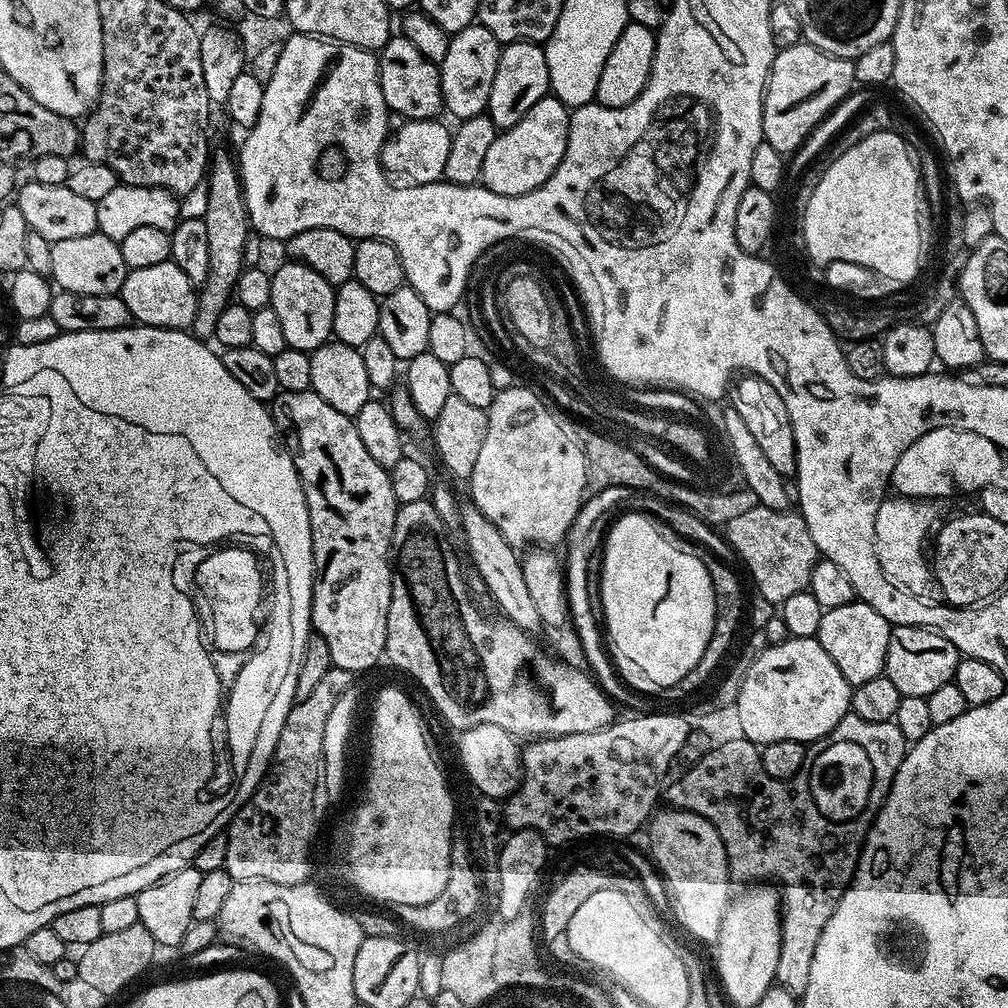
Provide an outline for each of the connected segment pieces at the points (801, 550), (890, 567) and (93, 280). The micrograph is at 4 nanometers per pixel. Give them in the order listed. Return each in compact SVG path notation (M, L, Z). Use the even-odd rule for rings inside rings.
M758 504L744 514L729 515L726 522L728 545L748 567L748 572L766 603L779 606L786 602L786 598L790 598L790 594L798 594L807 589L810 574L814 574L818 553L814 538L810 538L810 530L799 511L779 512Z
M899 496L885 497L875 514L878 522L878 537L875 538L875 557L878 558L879 566L888 580L891 580L898 588L902 589L907 595L926 600L928 603L941 603L944 600L943 592L938 580L935 578L929 559L924 556L924 540L929 532L935 527L934 522L940 514L941 503L937 499L914 499Z
M99 230L86 234L82 238L62 238L52 244L50 280L59 291L74 294L110 294L117 295L126 282L129 268L122 262L122 250L119 243L106 238Z

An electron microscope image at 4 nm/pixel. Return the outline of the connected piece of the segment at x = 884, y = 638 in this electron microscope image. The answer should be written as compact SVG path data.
M852 600L846 606L825 608L822 622L818 622L815 639L834 658L834 666L842 670L842 678L850 685L870 682L870 678L878 678L884 670L886 662L886 646L890 646L890 634L893 625L878 614L878 610L866 606L860 600Z

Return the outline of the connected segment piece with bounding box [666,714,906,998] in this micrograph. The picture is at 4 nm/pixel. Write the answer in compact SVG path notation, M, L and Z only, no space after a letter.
M849 714L841 718L830 734L807 745L808 753L802 762L802 770L798 770L794 778L779 780L770 778L770 774L762 770L757 745L743 738L735 739L720 740L699 762L685 767L685 772L672 785L667 785L667 803L681 808L683 812L693 812L706 818L714 830L718 830L733 881L775 882L778 885L782 942L775 983L791 996L799 998L806 990L806 982L810 982L810 962L814 962L818 938L822 938L822 930L826 922L830 922L830 914L834 914L842 894L850 886L864 840L880 813L884 799L888 797L898 766L902 766L904 761L906 742L902 738L902 730L898 730L891 720L866 722L866 718Z

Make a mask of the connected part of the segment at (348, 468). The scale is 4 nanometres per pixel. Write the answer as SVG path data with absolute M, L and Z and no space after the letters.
M281 391L276 399L271 401L270 411L272 418L276 422L277 429L281 433L296 432L296 437L290 443L292 461L296 467L298 478L302 482L302 490L306 498L306 506L310 514L310 530L312 531L312 567L314 575L312 577L312 626L314 631L322 634L326 638L326 647L330 649L330 658L335 667L346 670L353 674L368 672L379 660L385 659L384 647L386 646L386 622L388 621L388 611L390 610L390 594L392 593L392 566L390 563L390 549L392 547L392 535L394 534L394 522L396 521L397 502L394 498L394 490L390 486L388 477L389 469L378 466L374 458L370 458L370 453L366 451L366 446L362 446L362 438L358 438L356 421L353 417L342 414L330 406L314 391L306 392L285 392Z

